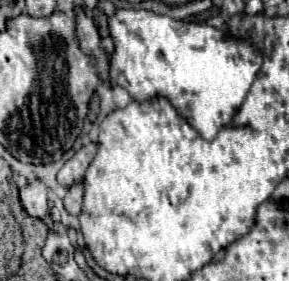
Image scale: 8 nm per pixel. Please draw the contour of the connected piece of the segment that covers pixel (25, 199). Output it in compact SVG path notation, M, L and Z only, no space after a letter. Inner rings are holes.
M40 180L20 188L20 200L30 216L44 218L48 214L48 188Z

